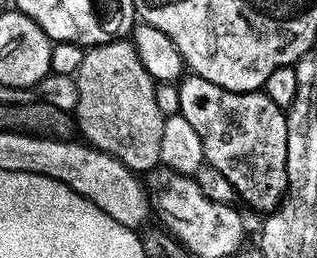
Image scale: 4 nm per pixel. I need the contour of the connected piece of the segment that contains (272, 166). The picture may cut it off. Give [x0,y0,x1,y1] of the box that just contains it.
[179,75,288,214]

